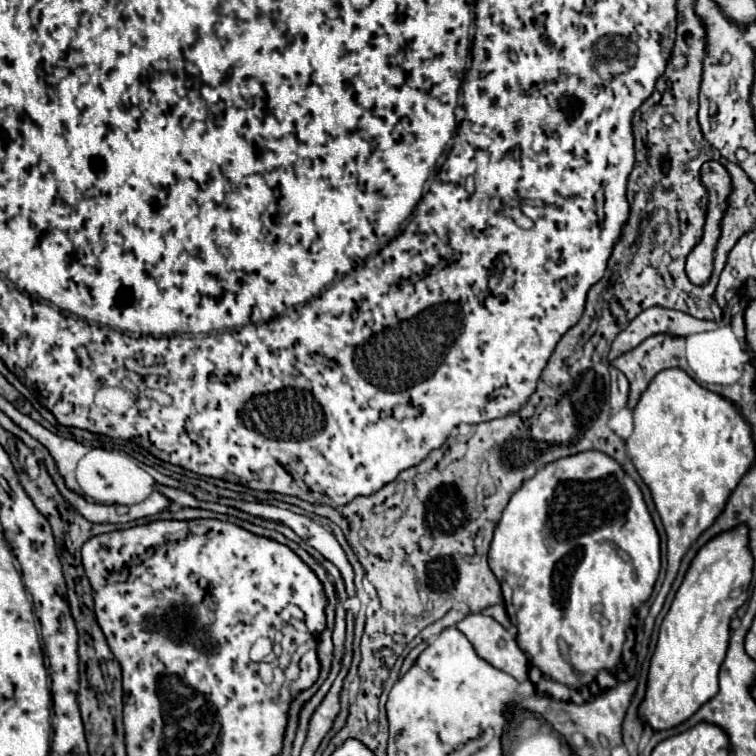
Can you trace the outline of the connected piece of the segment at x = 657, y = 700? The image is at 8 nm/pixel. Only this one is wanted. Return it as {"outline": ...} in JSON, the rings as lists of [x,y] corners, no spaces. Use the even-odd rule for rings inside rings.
{"outline":[[[744,525],[716,535],[694,557],[662,621],[656,651],[650,659],[646,695],[638,707],[640,719],[654,731],[668,731],[684,723],[718,693],[718,671],[728,649],[730,619],[746,601],[750,579],[752,555]]]}

